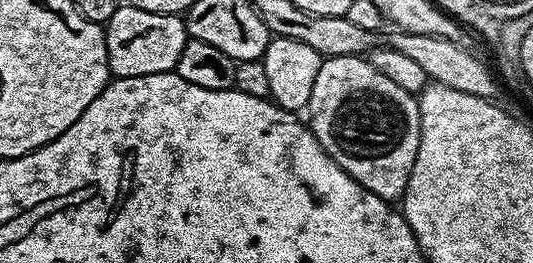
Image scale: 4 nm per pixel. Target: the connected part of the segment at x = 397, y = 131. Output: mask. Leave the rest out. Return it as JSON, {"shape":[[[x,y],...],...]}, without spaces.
{"shape":[[[330,55],[321,60],[319,74],[315,77],[315,89],[311,89],[311,101],[307,108],[308,115],[307,126],[319,141],[319,145],[323,145],[323,149],[337,162],[339,169],[346,171],[364,191],[370,191],[375,193],[375,197],[390,201],[400,200],[404,196],[407,181],[411,177],[411,169],[415,165],[415,157],[419,153],[419,141],[421,140],[421,105],[414,92],[399,89],[399,85],[395,85],[395,81],[391,81],[391,77],[383,74],[375,64],[369,62],[368,58],[360,55]]]}

